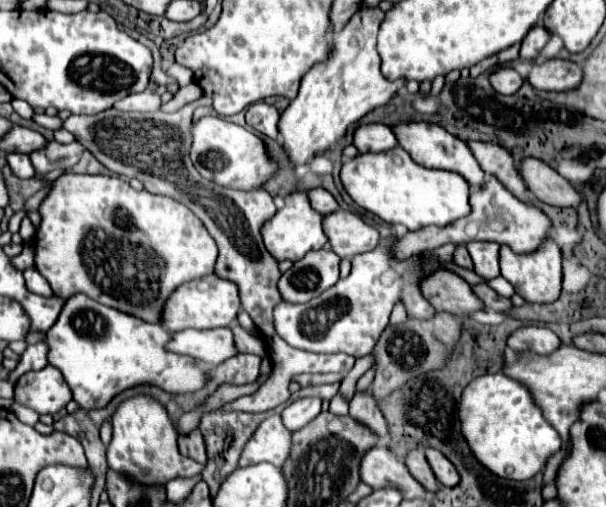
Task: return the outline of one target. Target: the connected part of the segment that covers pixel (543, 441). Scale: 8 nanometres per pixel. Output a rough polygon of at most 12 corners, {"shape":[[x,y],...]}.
{"shape":[[527,387],[463,389],[461,433],[501,479],[531,479],[561,447]]}

